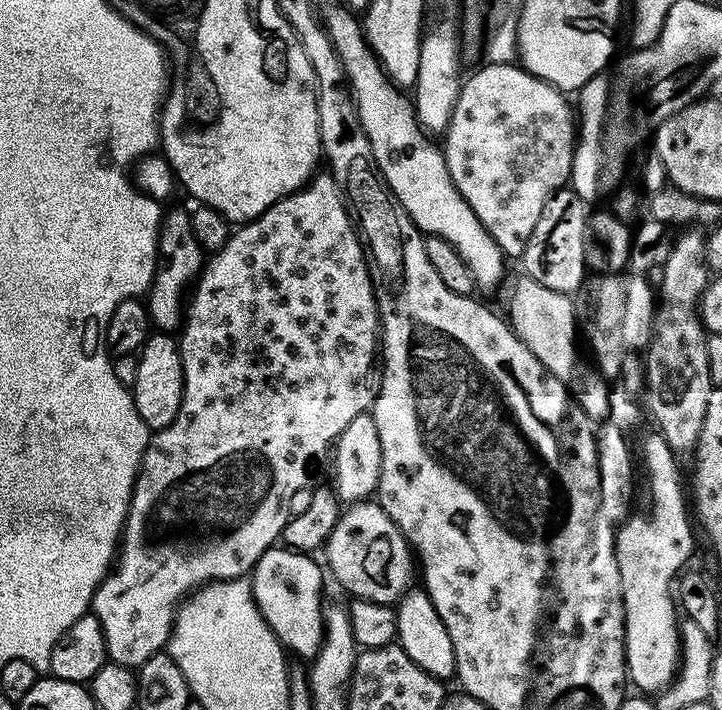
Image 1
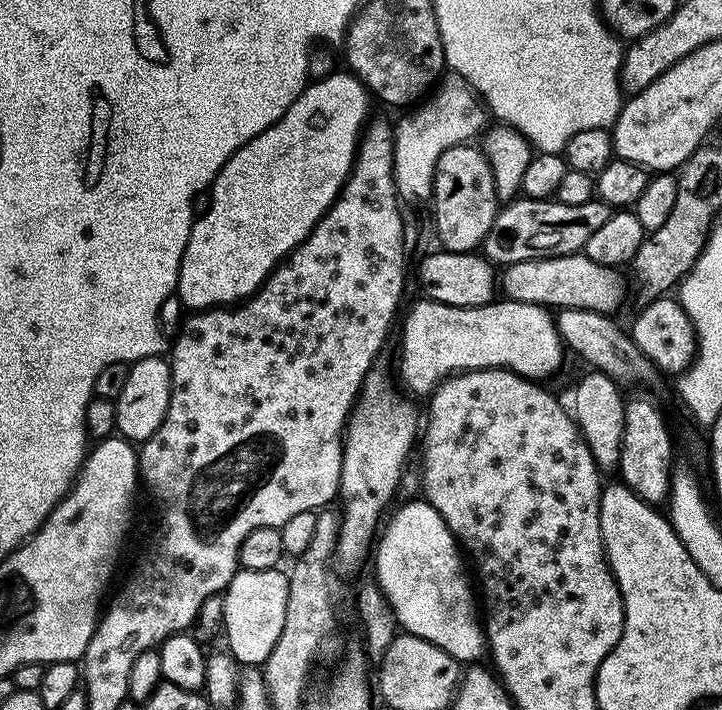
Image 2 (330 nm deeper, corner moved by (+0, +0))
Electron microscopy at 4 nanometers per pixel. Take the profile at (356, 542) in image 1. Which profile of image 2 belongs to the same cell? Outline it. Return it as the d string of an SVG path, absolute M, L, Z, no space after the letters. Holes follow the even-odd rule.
M423 498L406 503L395 512L389 523L385 523L377 539L374 556L375 552L374 578L392 609L397 625L407 635L424 638L446 650L461 664L477 663L477 659L483 657L486 650L483 627L478 610L476 612L474 608L472 592L468 589L468 582L462 574L459 543L442 516Z

